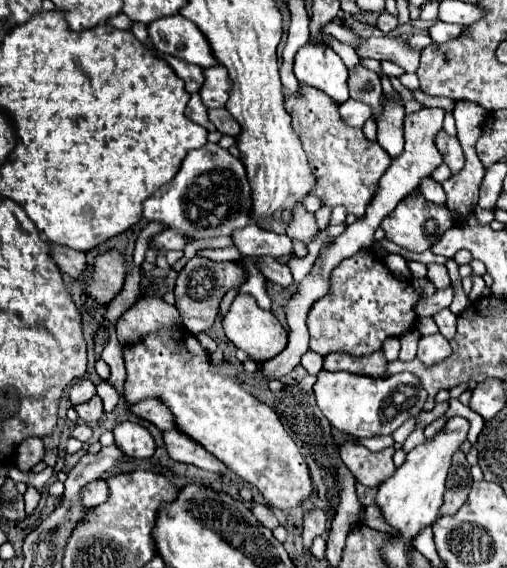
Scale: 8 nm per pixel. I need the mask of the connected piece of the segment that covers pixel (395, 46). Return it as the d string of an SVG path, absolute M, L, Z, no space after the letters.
M382 36L382 38L364 38L364 44L356 48L360 58L376 58L376 60L390 60L404 68L407 73L415 73L420 64L420 50L412 48L410 42L402 36Z

